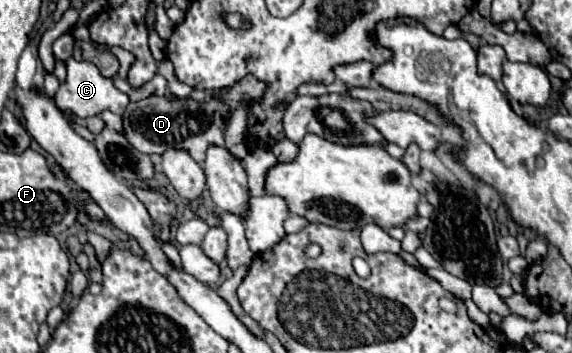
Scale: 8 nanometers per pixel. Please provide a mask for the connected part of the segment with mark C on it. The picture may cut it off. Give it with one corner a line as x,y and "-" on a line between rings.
70,58
66,62
68,66
68,78
64,84
60,84
58,92
56,92
56,106
66,112
66,110
72,110
76,116
80,118
88,118
88,116
98,116
102,114
104,110
110,110
114,114
124,114
130,98
128,94
120,92
112,78
106,78
100,74
100,70
92,64
92,62
76,62
74,58

